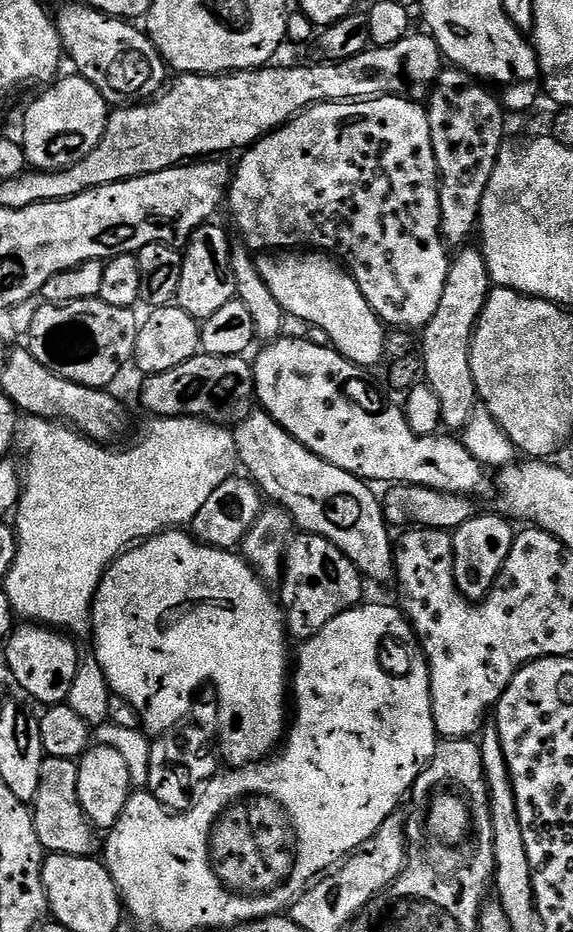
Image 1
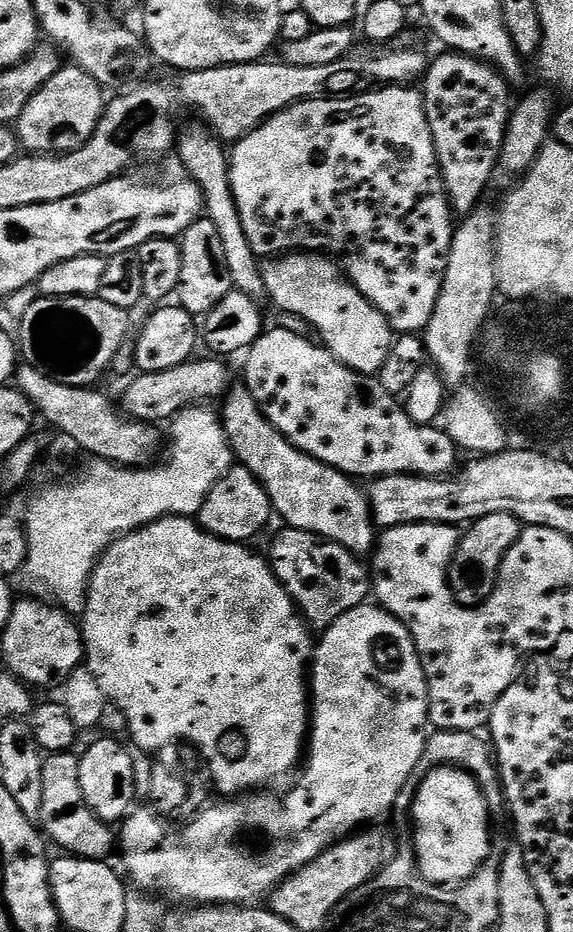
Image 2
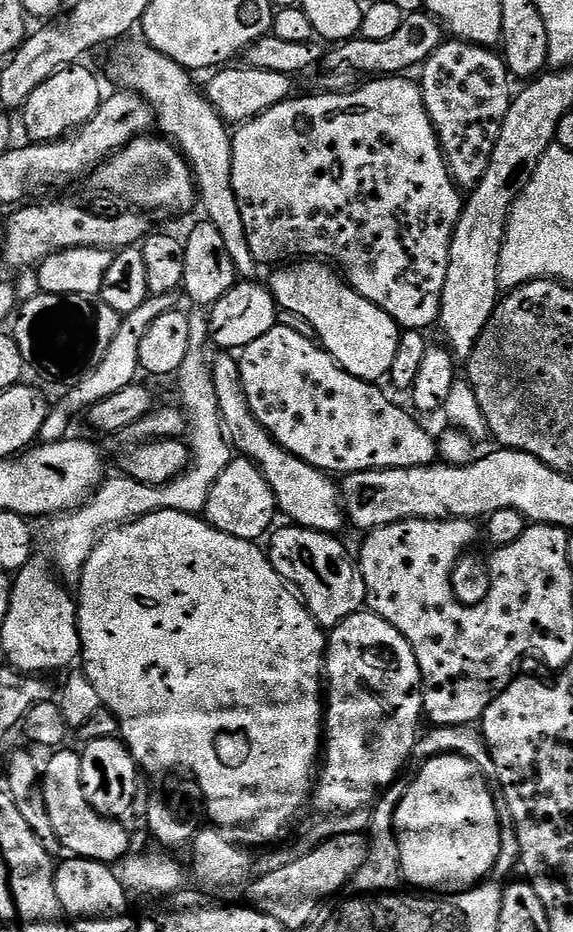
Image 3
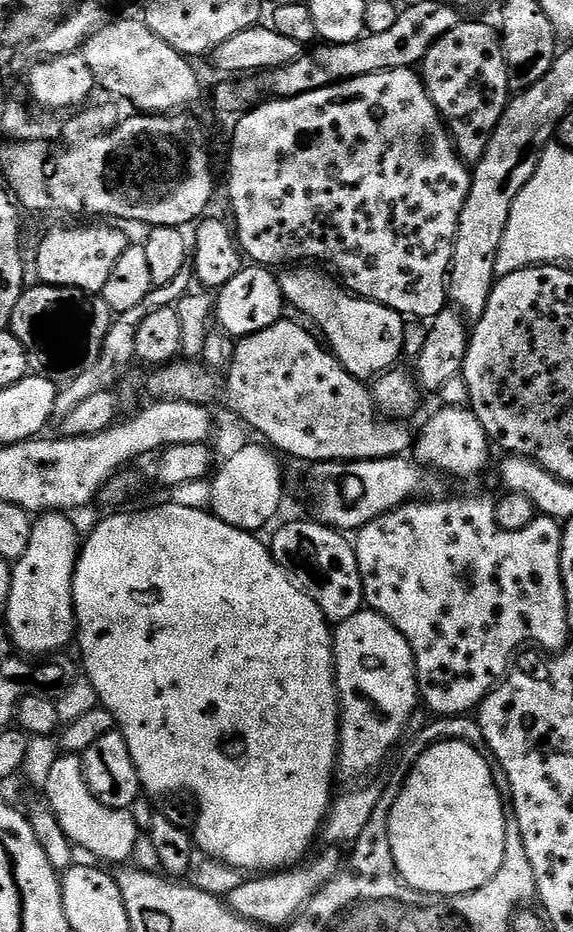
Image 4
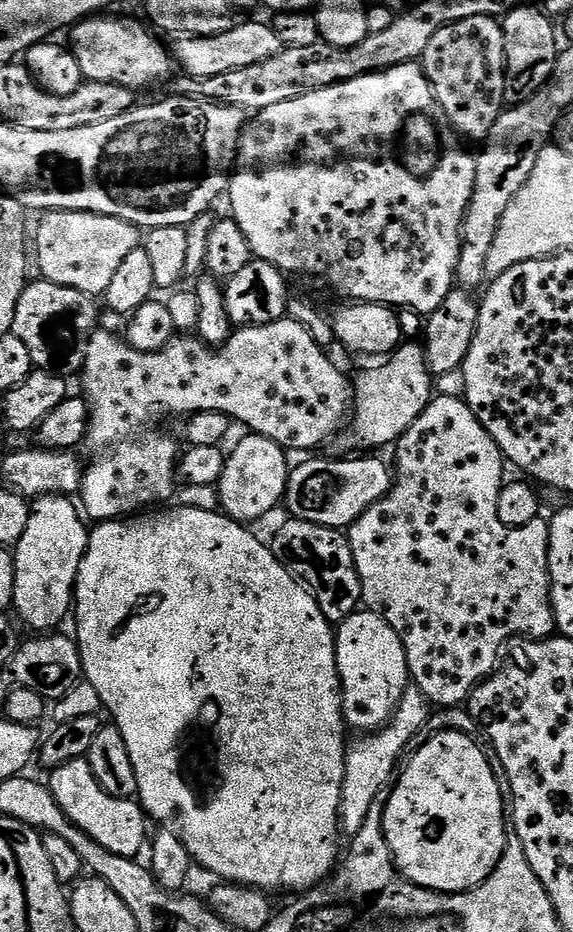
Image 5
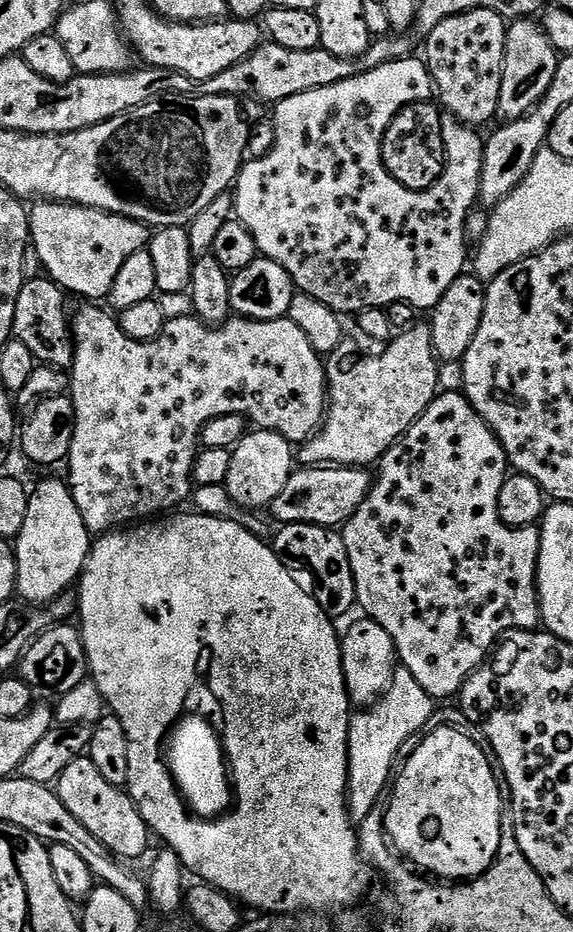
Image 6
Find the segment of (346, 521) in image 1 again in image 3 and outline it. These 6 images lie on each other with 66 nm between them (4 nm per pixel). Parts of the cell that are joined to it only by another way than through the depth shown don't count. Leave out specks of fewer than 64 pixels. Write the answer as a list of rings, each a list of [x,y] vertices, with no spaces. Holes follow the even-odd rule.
[[[220,350],[211,357],[212,378],[214,390],[218,396],[218,410],[224,422],[230,443],[243,459],[251,460],[260,465],[268,477],[272,492],[276,496],[276,506],[281,513],[289,516],[293,525],[301,528],[312,528],[316,532],[340,534],[344,524],[346,528],[346,513],[342,503],[342,492],[331,475],[321,472],[313,464],[308,464],[302,458],[290,454],[277,440],[269,434],[252,413],[248,395],[244,392],[244,383],[240,373],[240,361],[231,351]]]

